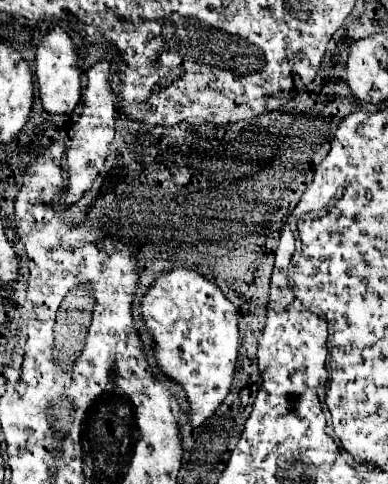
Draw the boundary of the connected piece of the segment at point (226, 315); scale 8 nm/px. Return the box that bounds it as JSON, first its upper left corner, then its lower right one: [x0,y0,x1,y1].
[142,268,238,428]

